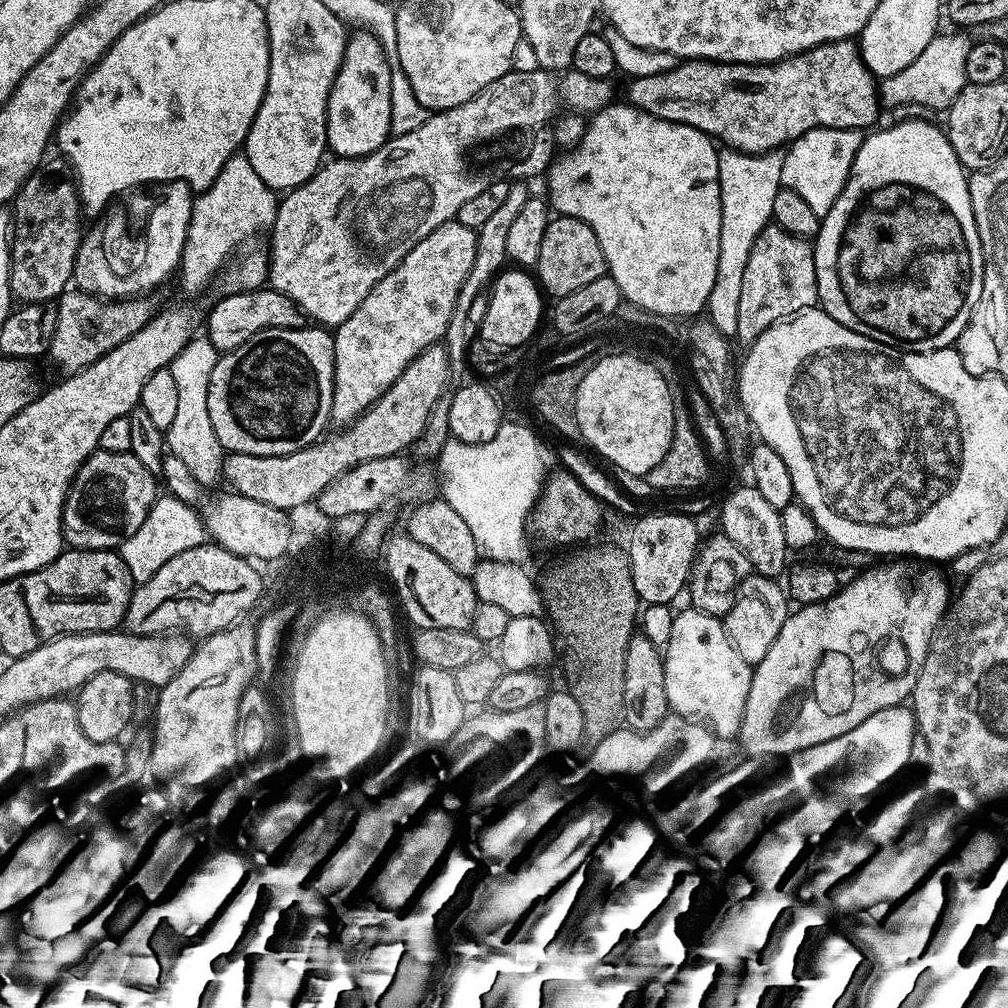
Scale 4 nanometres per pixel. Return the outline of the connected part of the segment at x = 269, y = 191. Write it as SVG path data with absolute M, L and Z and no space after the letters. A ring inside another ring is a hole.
M234 154L216 171L214 182L192 201L189 230L178 267L180 284L188 292L200 292L219 277L222 269L233 259L239 244L247 242L260 231L271 229L276 221L277 193L262 178L258 178L250 158Z

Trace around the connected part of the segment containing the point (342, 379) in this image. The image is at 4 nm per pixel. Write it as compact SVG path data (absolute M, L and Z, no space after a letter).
M447 220L438 230L426 234L366 298L346 318L346 322L335 325L332 341L334 342L334 394L332 395L332 419L336 426L347 426L354 423L363 412L373 404L426 350L431 344L439 344L446 334L446 326L450 322L450 314L456 305L458 294L462 290L462 282L466 282L466 274L470 274L470 266L474 266L474 250L476 249L477 229L470 226L462 226L462 222Z

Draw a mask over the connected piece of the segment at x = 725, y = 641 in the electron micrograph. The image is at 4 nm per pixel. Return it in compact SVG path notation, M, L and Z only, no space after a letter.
M691 606L685 608L685 612L675 613L674 631L670 633L670 642L662 649L668 707L675 715L687 716L707 724L717 737L735 737L744 717L746 694L750 694L753 665L746 663L742 654L734 650L721 617L699 612Z

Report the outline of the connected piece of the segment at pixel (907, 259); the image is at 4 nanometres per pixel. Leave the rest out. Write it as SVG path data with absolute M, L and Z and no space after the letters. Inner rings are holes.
M907 119L893 123L893 128L884 128L881 132L873 131L865 135L842 194L838 194L834 206L830 206L828 213L821 219L820 232L814 238L812 250L819 307L830 314L830 318L842 322L842 326L874 342L905 352L933 352L953 347L959 341L962 330L966 330L980 301L984 285L984 251L978 238L978 226L974 222L974 210L970 202L969 173L958 162L958 154L954 154L954 146L950 146L947 131L943 127L935 128L934 125L935 123L927 120Z

